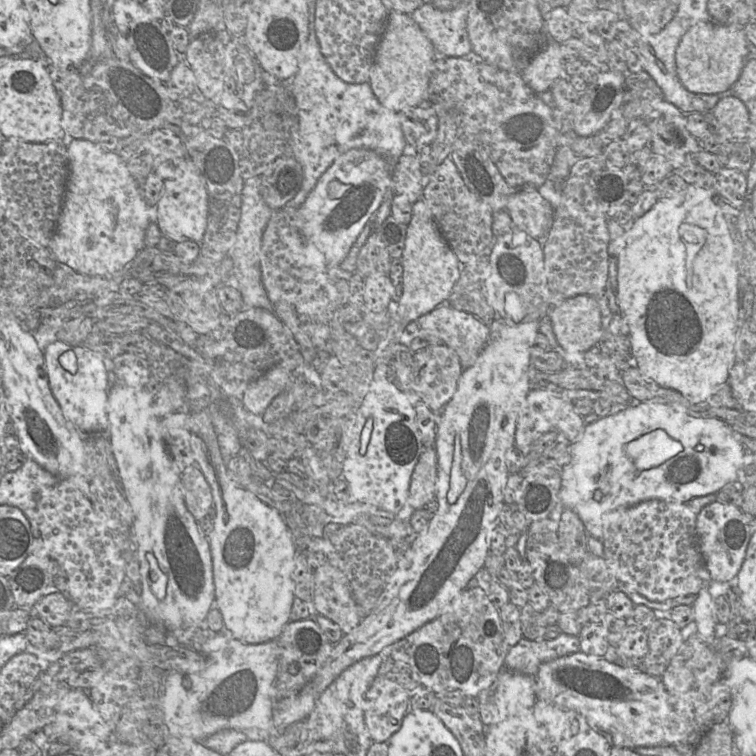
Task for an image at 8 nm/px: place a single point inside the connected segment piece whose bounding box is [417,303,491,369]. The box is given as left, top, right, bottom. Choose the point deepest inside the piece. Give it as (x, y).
(467, 335)

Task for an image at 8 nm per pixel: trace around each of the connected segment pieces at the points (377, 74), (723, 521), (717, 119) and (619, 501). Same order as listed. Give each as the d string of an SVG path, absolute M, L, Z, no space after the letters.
M390 10L370 72L373 93L383 106L395 112L420 105L426 100L438 57L433 44L410 14Z
M718 500L706 505L696 515L696 536L700 552L712 582L734 583L744 561L752 528L742 510Z
M730 93L724 94L710 114L710 129L728 141L746 141L749 113L746 105Z
M630 402L628 406L615 414L601 417L594 423L585 423L580 438L576 442L567 442L571 454L569 463L561 468L562 483L559 492L559 502L565 507L577 513L584 524L587 533L598 539L602 539L605 530L616 523L624 513L640 502L660 499L669 502L688 503L691 499L716 494L726 485L737 480L737 472L744 467L745 447L734 435L731 428L722 420L696 415L690 410L690 405L673 402Z

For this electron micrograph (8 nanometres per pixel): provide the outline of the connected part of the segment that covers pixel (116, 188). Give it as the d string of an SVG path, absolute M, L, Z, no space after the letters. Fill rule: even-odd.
M71 139L67 145L69 175L62 208L48 249L54 258L86 276L110 276L125 270L144 248L152 209L125 162L97 143Z

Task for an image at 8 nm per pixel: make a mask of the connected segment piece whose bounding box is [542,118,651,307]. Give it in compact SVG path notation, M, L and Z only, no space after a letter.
M642 118L628 122L625 134L606 145L594 156L578 157L560 188L560 202L555 208L549 232L542 241L544 270L553 307L580 294L595 296L607 285L609 275L607 220L594 193L594 179L606 169L623 169L632 152L650 144L651 132Z

